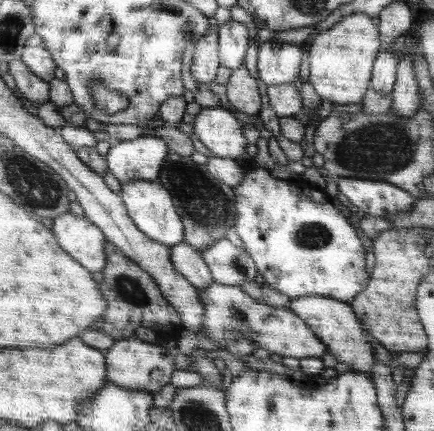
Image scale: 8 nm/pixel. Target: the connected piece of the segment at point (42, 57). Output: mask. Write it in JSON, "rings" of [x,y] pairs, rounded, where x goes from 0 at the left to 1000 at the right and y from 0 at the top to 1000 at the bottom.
{"rings":[[[85,77],[67,93],[51,142],[97,186],[118,190],[131,181],[134,146],[124,139],[124,125],[106,95]]]}

